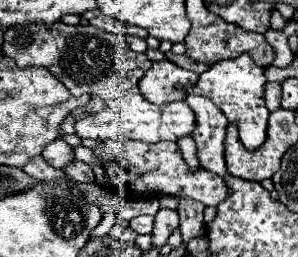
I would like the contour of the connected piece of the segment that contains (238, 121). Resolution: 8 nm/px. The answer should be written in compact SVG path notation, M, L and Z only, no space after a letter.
M240 54L238 58L222 60L210 66L204 74L200 74L198 82L192 88L186 88L186 92L196 92L212 98L212 102L228 116L228 120L238 126L242 144L248 150L254 150L266 140L266 120L270 114L264 104L264 84L264 68L256 66L248 54Z

